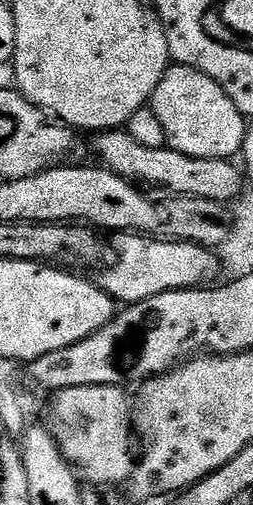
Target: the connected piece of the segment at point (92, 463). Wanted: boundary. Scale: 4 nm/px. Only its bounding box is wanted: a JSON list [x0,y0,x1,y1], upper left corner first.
[49,384,137,486]

